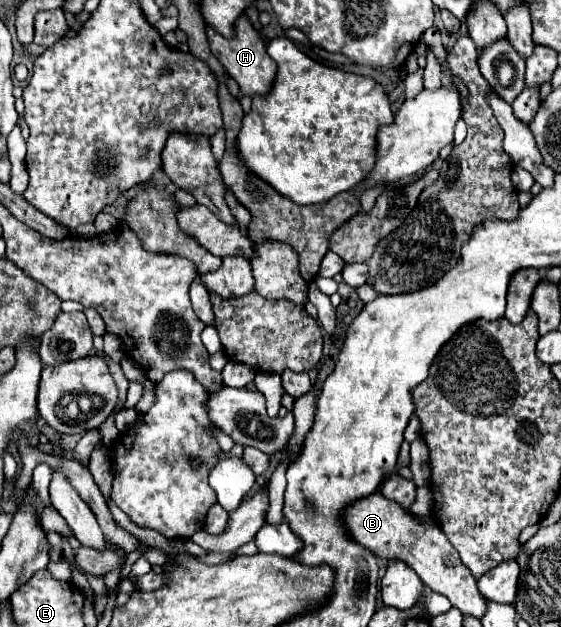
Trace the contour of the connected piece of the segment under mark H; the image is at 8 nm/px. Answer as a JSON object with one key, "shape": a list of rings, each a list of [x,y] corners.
{"shape":[[[240,16],[236,20],[236,34],[234,38],[224,38],[222,34],[218,34],[212,26],[206,26],[206,36],[210,42],[210,50],[212,54],[224,64],[224,68],[228,70],[228,74],[238,82],[240,90],[246,96],[254,96],[254,94],[266,94],[272,86],[272,80],[276,76],[276,64],[274,60],[266,54],[266,46],[264,40],[260,36],[260,32],[252,26],[252,22],[248,20],[248,16]]]}

